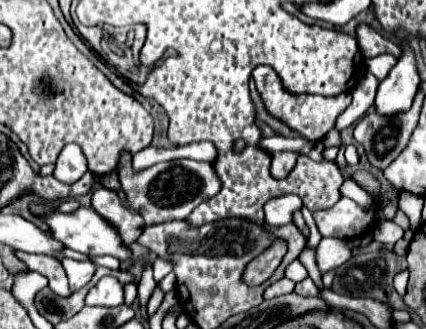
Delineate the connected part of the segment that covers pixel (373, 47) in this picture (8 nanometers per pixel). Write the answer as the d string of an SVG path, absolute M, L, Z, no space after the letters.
M360 24L356 30L357 42L360 51L365 59L378 56L383 53L392 54L396 58L402 56L400 46L396 46L392 40L380 36L378 32L374 32L370 26Z

